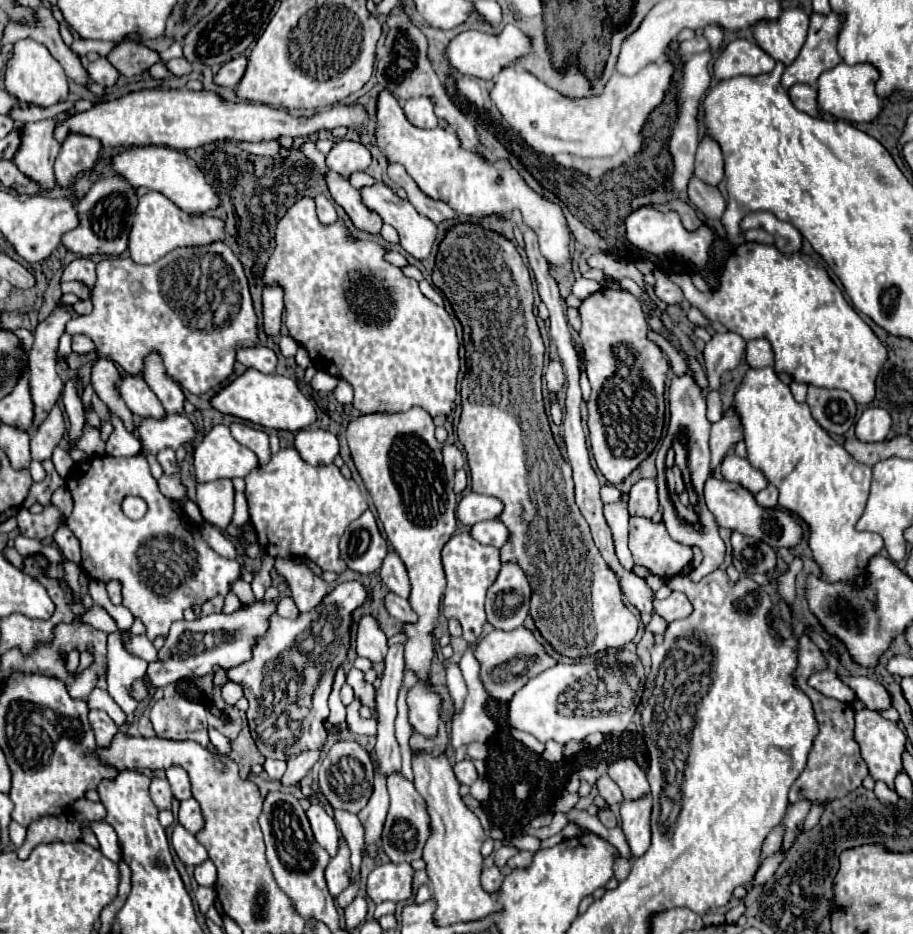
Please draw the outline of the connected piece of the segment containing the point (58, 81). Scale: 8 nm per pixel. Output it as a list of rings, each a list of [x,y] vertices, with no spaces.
[[[18,40],[14,44],[14,56],[6,68],[6,90],[24,104],[48,108],[68,98],[68,78],[44,44],[34,40]]]

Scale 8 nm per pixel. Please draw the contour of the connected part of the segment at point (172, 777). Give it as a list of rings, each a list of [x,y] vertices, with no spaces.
[[[172,766],[170,770],[166,770],[166,778],[172,786],[172,794],[176,800],[188,800],[192,796],[190,792],[190,778],[186,774],[186,770],[178,768],[178,766]]]

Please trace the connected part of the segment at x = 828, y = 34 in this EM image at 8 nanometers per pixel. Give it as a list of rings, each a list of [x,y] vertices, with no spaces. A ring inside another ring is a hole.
[[[830,12],[828,16],[812,14],[808,38],[800,50],[800,56],[782,74],[780,84],[786,90],[798,82],[816,86],[818,74],[822,74],[822,70],[830,70],[830,66],[842,62],[836,50],[840,26],[842,26],[842,16],[834,12]]]

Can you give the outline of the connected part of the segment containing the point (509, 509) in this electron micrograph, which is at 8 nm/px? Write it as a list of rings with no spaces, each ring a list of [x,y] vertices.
[[[456,224],[448,230],[444,242],[438,248],[432,280],[450,300],[458,320],[464,326],[468,374],[460,390],[462,418],[458,424],[458,440],[462,442],[468,456],[472,490],[478,494],[496,496],[504,502],[500,518],[510,530],[510,542],[500,548],[502,562],[518,560],[530,578],[530,616],[534,618],[536,628],[554,646],[556,652],[572,658],[626,646],[636,636],[638,620],[622,602],[618,578],[606,566],[604,558],[592,542],[590,528],[574,502],[572,468],[560,456],[544,412],[544,342],[532,310],[532,278],[526,264],[522,262],[522,256],[510,240],[496,232],[474,224]]]

